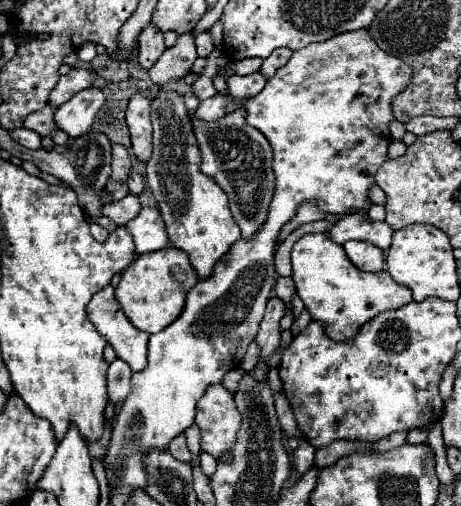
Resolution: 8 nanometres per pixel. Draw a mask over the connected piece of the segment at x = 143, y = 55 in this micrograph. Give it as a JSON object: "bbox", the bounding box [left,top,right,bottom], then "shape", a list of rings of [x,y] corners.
{"bbox":[138,23,166,69],"shape":[[[154,23],[146,25],[138,37],[138,43],[140,43],[140,53],[138,53],[138,59],[140,59],[140,65],[144,69],[150,69],[158,57],[166,51],[166,45],[164,45],[164,33],[160,29],[156,29]]]}

